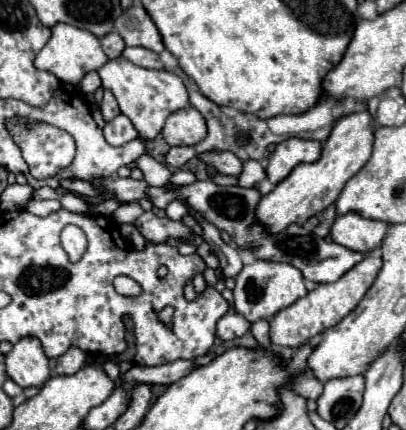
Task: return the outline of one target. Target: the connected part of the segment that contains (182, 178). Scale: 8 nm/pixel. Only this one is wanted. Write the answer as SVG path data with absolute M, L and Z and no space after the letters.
M176 170L170 178L170 184L176 184L176 186L186 186L186 184L192 184L192 182L194 182L194 174L184 172L184 170Z

